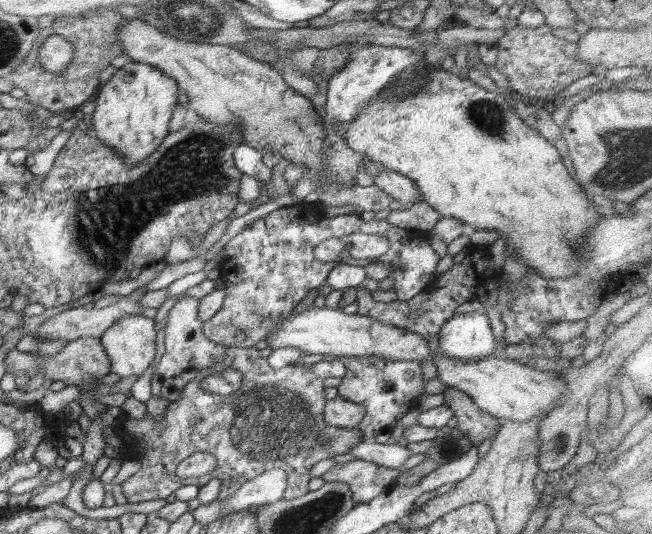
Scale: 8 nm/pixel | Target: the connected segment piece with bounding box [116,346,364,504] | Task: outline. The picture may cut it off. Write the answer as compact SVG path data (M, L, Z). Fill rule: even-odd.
M228 346L223 347L224 350L226 350L226 353L224 353L224 362L227 363L226 367L234 367L234 369L238 369L242 373L242 386L240 386L238 390L235 390L232 392L232 394L226 394L226 396L222 396L222 394L208 394L206 390L202 390L199 377L196 377L196 379L190 380L190 382L184 386L184 389L182 389L182 394L177 401L166 404L162 407L164 410L162 420L158 421L152 419L151 416L136 419L127 415L123 415L123 417L118 420L116 432L118 432L118 436L120 436L122 444L124 444L123 449L125 450L125 456L123 460L130 460L132 458L140 460L140 464L142 464L142 467L140 467L140 470L134 474L133 478L129 478L122 484L122 494L124 495L124 498L126 498L127 502L132 504L142 503L143 501L166 499L182 486L190 486L190 484L194 484L194 486L200 488L205 486L214 478L220 480L221 484L226 484L226 492L228 492L228 494L232 494L232 492L234 492L234 490L236 491L236 488L238 489L244 481L255 478L255 476L264 473L266 469L273 468L279 468L286 471L288 483L287 488L290 490L290 496L286 496L286 499L292 500L300 496L304 497L304 494L309 492L308 484L311 480L310 469L312 466L314 466L314 464L316 464L316 462L320 462L320 460L324 460L325 458L334 458L334 456L337 454L348 453L350 452L350 447L354 447L354 445L358 445L360 441L364 441L364 436L362 436L360 428L340 428L340 426L330 426L329 424L326 424L326 421L324 420L324 405L326 405L326 401L328 401L324 394L324 380L329 377L343 377L346 374L346 367L340 362L340 360L338 360L338 358L330 358L328 360L322 360L322 362L314 363L312 368L304 368L300 364L292 364L282 367L281 369L275 369L268 364L267 358L262 357L260 353L258 353L259 350L256 349L255 346L242 348ZM193 452L208 452L213 454L217 458L218 465L216 465L216 468L214 468L214 470L212 470L212 472L210 472L208 475L199 476L199 478L179 478L179 476L176 475L176 468L178 468L178 464L180 464L180 462L182 462L182 460L185 458L188 458L188 456L190 456L190 454Z

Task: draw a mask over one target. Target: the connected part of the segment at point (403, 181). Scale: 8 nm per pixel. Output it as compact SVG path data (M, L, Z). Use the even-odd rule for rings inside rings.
M380 168L378 174L372 180L374 185L379 186L386 193L390 193L393 199L403 205L413 205L423 200L418 186L414 184L413 180L403 174Z

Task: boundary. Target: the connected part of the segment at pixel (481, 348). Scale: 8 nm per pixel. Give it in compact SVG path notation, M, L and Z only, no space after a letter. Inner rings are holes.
M480 312L454 313L438 336L440 351L454 359L478 360L500 353L488 315Z

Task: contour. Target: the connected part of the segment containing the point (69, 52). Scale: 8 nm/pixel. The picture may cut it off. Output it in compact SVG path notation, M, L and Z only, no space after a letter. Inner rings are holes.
M62 35L50 36L40 46L39 62L50 73L61 74L73 58L73 44Z

